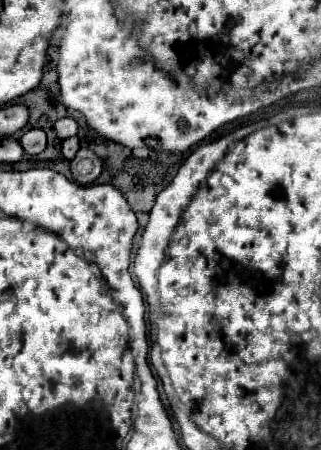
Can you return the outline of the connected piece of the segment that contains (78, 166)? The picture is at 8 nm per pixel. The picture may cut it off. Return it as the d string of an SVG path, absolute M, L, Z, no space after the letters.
M80 149L76 159L70 163L70 169L80 185L88 185L94 183L102 173L102 159L90 149Z

